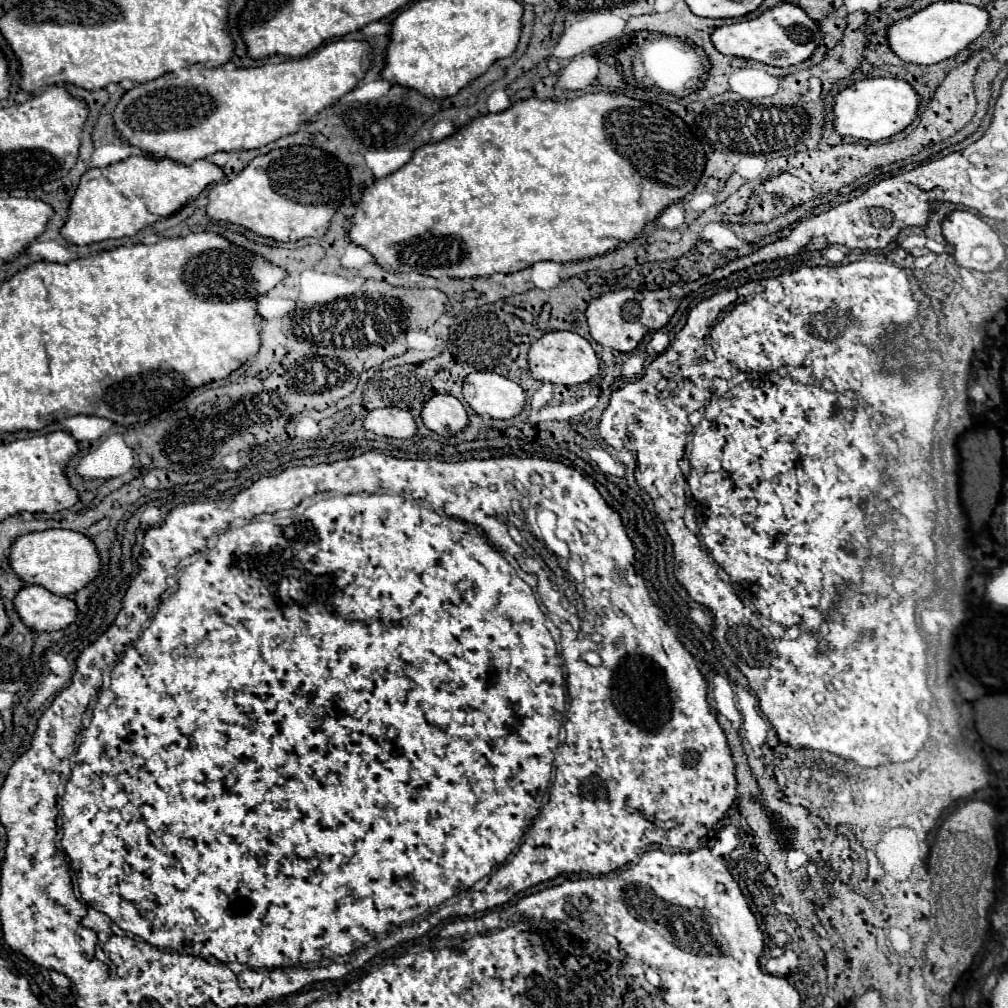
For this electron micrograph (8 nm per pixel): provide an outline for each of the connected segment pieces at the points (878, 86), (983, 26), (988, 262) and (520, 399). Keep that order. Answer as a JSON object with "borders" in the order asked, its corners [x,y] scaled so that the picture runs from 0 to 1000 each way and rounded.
{"borders":[[[[895,78],[849,80],[847,84],[829,94],[827,126],[833,134],[843,134],[847,138],[877,140],[897,130],[907,120],[911,104],[913,104],[913,94],[905,88],[901,80]]],[[[925,3],[919,9],[887,23],[881,31],[881,41],[885,51],[903,63],[911,64],[927,64],[937,59],[948,57],[956,49],[960,49],[974,33],[980,29],[982,13],[974,7],[960,3]]],[[[946,209],[944,213],[940,213],[940,217],[935,219],[935,229],[937,229],[938,239],[946,243],[948,261],[952,265],[982,271],[982,269],[988,269],[998,257],[998,249],[996,249],[992,235],[978,223],[976,217],[972,217],[964,209]]],[[[466,370],[460,378],[460,396],[474,412],[508,416],[518,410],[522,392],[518,384],[492,370]]]]}

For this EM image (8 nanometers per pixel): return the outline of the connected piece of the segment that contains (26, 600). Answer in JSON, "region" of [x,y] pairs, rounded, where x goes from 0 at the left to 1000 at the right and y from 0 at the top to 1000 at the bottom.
{"region":[[[24,580],[14,594],[22,616],[34,626],[65,624],[77,612],[77,602],[67,592],[58,592],[40,580]]]}

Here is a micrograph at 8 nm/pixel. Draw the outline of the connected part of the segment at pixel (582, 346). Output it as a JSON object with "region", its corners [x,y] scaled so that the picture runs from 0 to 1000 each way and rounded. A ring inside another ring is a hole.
{"region":[[[546,328],[536,334],[526,344],[526,370],[534,378],[546,378],[556,382],[573,382],[581,380],[595,368],[595,358],[587,346],[587,342],[567,328]]]}

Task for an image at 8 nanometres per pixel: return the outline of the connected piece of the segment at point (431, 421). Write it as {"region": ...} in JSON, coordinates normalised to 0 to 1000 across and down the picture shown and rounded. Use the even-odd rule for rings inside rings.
{"region":[[[431,392],[419,406],[419,418],[433,432],[452,432],[464,424],[464,410],[452,394]]]}

